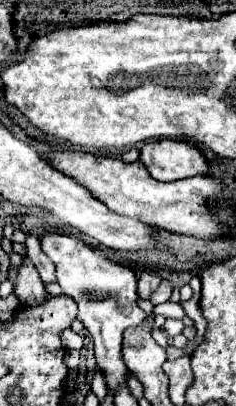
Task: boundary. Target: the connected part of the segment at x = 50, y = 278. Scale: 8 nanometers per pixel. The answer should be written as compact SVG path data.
M27 236L25 246L27 246L27 254L29 254L27 258L29 258L29 260L33 262L33 266L37 268L41 280L43 280L45 284L57 282L57 280L55 280L55 266L53 266L53 262L47 258L47 254L41 250L39 238L37 238L37 236Z

